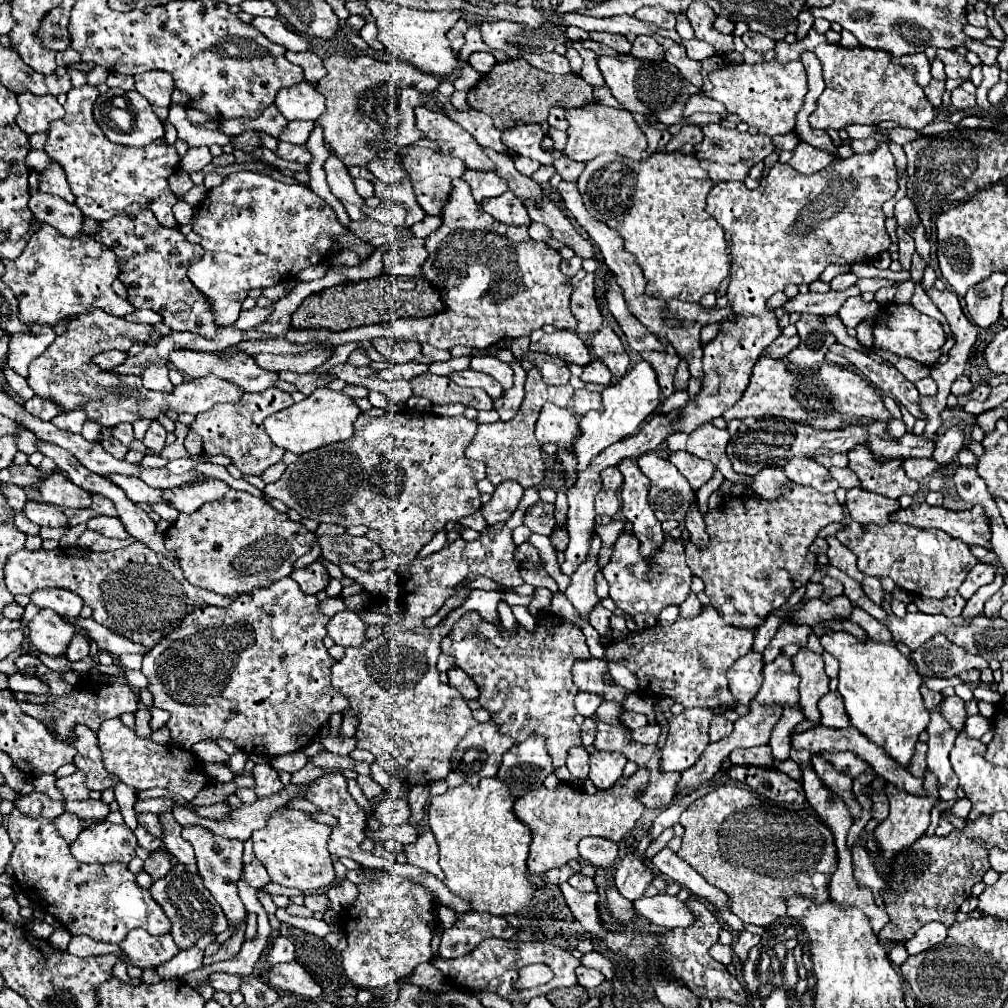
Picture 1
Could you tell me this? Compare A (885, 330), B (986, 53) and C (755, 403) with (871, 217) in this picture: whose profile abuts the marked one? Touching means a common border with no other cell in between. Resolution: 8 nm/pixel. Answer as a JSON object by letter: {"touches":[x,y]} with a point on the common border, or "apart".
{"A":"apart","B":"apart","C":{"touches":[746,388]}}

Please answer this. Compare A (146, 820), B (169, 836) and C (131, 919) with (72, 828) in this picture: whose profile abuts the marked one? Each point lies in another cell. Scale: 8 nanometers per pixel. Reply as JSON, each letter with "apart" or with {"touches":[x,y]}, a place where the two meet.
{"A":"apart","B":"apart","C":{"touches":[59,833]}}

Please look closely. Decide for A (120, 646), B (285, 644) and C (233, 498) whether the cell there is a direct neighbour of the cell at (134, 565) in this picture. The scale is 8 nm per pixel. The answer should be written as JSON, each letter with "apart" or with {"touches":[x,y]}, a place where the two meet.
{"A":{"touches":[119,634]},"B":{"touches":[188,614]},"C":{"touches":[200,586]}}

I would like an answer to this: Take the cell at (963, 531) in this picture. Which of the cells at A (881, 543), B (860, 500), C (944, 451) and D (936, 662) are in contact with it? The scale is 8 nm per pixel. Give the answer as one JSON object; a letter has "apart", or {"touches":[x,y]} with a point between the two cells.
{"A":{"touches":[932,527]},"B":{"touches":[892,512]},"C":"apart","D":"apart"}

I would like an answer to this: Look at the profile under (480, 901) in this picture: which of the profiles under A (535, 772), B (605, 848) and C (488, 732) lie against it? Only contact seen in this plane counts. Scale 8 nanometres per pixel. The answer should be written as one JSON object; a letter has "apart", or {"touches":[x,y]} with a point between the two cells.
{"A":{"touches":[507,786]},"B":"apart","C":{"touches":[472,784]}}

